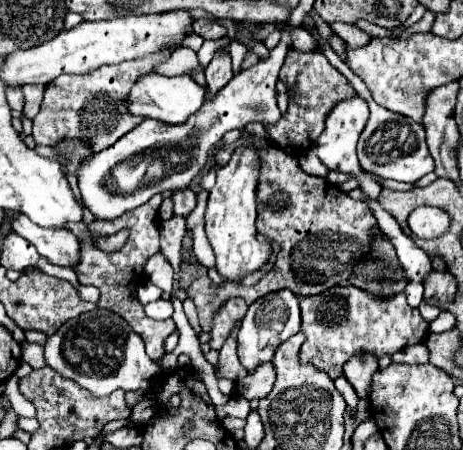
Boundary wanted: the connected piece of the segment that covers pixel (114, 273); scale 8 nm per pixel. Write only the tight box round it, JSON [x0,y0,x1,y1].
[74,195,176,359]

